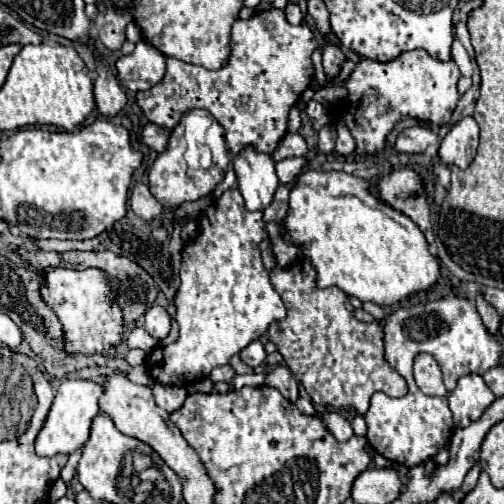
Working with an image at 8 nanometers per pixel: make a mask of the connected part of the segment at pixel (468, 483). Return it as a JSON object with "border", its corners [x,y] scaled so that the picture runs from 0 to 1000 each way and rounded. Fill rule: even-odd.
{"border":[[[942,923],[942,927],[935,927],[931,935],[927,935],[927,942],[923,942],[923,954],[919,954],[919,962],[915,962],[915,974],[919,978],[931,978],[931,974],[938,974],[942,970],[942,958],[946,958],[946,946],[950,946],[950,923]]]}

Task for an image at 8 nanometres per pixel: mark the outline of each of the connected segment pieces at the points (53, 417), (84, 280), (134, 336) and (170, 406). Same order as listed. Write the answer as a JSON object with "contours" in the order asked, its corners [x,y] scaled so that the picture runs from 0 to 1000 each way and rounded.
{"contours":[[[[133,752],[117,764],[105,804],[93,819],[93,831],[69,871],[69,899],[77,907],[105,907],[105,903],[141,903],[161,891],[177,871],[177,847],[185,827],[196,819],[196,788],[204,784],[204,768],[188,756],[165,752]]],[[[109,530],[89,546],[89,562],[77,569],[81,593],[113,625],[125,649],[125,692],[141,704],[188,704],[212,700],[244,677],[248,633],[240,609],[220,597],[224,573],[208,558],[208,538],[192,530],[173,534],[125,534]]],[[[268,649],[256,665],[252,665],[252,688],[256,692],[268,692],[268,688],[276,688],[276,692],[284,692],[288,700],[300,700],[308,688],[315,688],[319,685],[319,677],[312,677],[312,673],[304,673],[284,649]]],[[[300,760],[296,764],[304,784],[308,784],[308,800],[327,812],[327,815],[347,815],[363,804],[371,776],[363,768],[347,768],[347,764],[315,764],[315,760]]]]}

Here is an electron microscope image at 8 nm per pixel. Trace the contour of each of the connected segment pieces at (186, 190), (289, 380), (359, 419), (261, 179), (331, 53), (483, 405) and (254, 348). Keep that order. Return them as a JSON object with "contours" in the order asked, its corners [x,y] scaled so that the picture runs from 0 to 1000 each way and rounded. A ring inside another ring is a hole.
{"contours":[[[[359,236],[359,244],[335,268],[331,296],[323,304],[315,304],[312,315],[304,319],[304,327],[296,331],[296,375],[300,375],[304,391],[327,411],[351,411],[367,399],[391,399],[395,391],[415,387],[438,363],[438,355],[450,339],[450,327],[454,327],[454,304],[446,300],[446,268],[442,268],[442,256],[431,252],[431,244],[427,244],[423,327],[415,335],[387,339],[387,335],[371,331],[371,323],[363,319],[363,304],[367,304],[367,260],[363,260],[363,236]]],[[[550,724],[546,732],[538,732],[530,740],[530,748],[526,748],[526,764],[530,768],[546,768],[573,796],[589,796],[589,788],[593,788],[589,752],[577,744],[569,724]]],[[[696,815],[694,819],[694,837],[702,855],[702,861],[710,867],[720,867],[728,863],[728,843],[722,833],[722,829],[714,823],[704,821],[702,815]]],[[[494,292],[462,312],[462,331],[470,343],[474,379],[486,395],[486,411],[494,419],[534,411],[554,367],[546,347],[546,319],[538,308],[510,304]]],[[[649,81],[641,89],[641,133],[645,133],[649,153],[665,153],[673,145],[673,133],[677,133],[681,121],[685,121],[681,101],[665,85]]],[[[923,744],[891,788],[891,808],[903,831],[903,847],[927,847],[946,835],[958,815],[982,796],[978,776],[962,764],[954,744]]],[[[498,677],[474,704],[478,704],[478,716],[486,724],[494,724],[494,728],[514,728],[526,716],[526,708],[530,708],[518,677]]]]}

